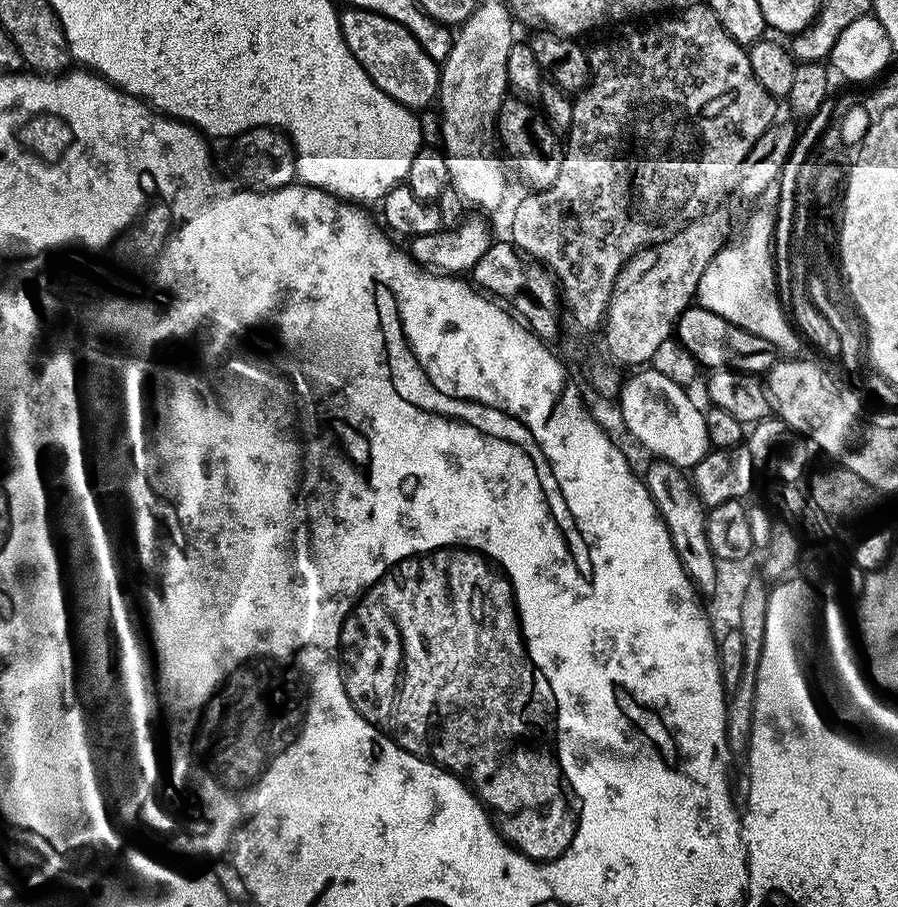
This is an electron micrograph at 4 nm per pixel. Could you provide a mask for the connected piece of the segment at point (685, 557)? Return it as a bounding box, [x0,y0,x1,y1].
[646,458,717,594]

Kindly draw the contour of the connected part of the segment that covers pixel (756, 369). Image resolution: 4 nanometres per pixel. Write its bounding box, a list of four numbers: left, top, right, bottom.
[676,306,778,375]

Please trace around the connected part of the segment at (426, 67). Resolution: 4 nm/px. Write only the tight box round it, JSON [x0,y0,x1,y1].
[340,7,440,110]

